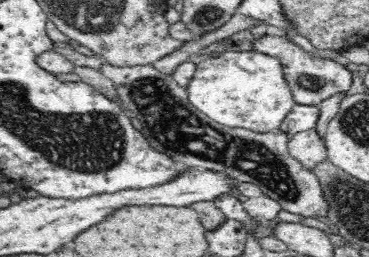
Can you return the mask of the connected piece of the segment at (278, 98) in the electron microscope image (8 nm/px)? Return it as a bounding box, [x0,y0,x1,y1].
[185,49,295,133]

